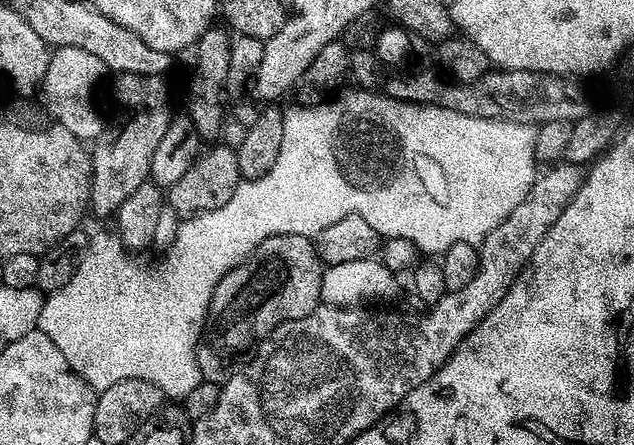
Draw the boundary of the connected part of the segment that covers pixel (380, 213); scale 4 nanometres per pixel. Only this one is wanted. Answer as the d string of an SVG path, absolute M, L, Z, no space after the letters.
M290 107L283 112L284 137L281 140L279 154L276 157L276 163L272 164L272 169L268 171L262 178L254 180L242 179L236 187L235 194L224 207L218 210L208 210L199 212L197 215L191 216L189 219L183 220L178 226L178 234L175 241L161 255L159 261L145 261L145 256L139 255L137 252L130 252L122 245L121 239L113 232L93 234L90 237L90 245L86 248L86 253L82 257L82 262L76 267L76 271L72 275L72 279L68 279L68 283L64 283L64 287L60 287L56 292L49 294L42 302L42 310L40 311L40 319L38 320L38 329L48 335L48 339L52 339L52 343L56 343L56 347L60 349L60 355L64 355L64 359L69 363L71 371L76 375L76 379L81 379L95 389L101 391L112 387L118 381L131 381L132 379L144 379L148 383L152 383L156 387L160 387L163 398L178 397L185 399L195 387L203 380L203 375L198 369L198 338L202 336L202 328L206 325L206 312L210 306L210 300L214 294L214 288L220 284L222 276L228 270L235 269L238 264L245 261L251 253L260 245L267 244L275 237L283 237L284 235L300 235L303 239L317 238L318 234L325 228L332 227L340 219L344 219L348 215L360 215L361 218L368 223L369 227L374 228L383 238L389 239L399 237L400 239L411 240L418 250L426 255L441 255L445 253L448 247L452 247L456 243L468 243L477 246L492 230L500 223L504 223L504 219L508 219L508 215L512 215L512 211L524 199L524 195L528 195L528 191L534 185L534 178L540 172L539 162L535 158L532 148L531 138L528 136L521 137L521 132L516 131L516 126L512 123L494 121L491 118L474 118L464 117L451 110L434 107L434 133L420 133L420 131L402 131L402 135L406 137L428 137L432 141L410 141L406 143L404 139L394 139L400 147L398 151L402 153L392 153L392 155L382 155L382 151L362 151L362 147L354 149L354 157L330 157L330 153L326 149L320 149L318 145L312 147L312 143L306 143L306 133L300 133L300 125L298 125L298 115L296 115L296 107Z

